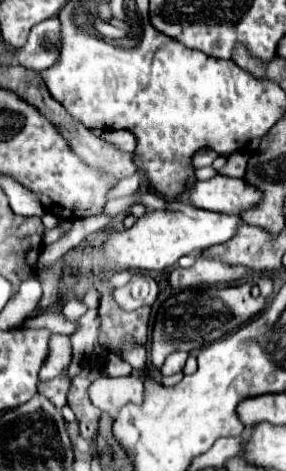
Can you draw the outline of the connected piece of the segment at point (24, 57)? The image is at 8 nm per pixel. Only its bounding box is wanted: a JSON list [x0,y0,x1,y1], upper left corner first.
[18,17,62,69]

